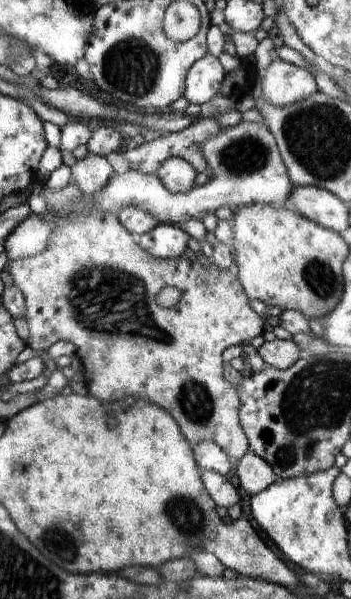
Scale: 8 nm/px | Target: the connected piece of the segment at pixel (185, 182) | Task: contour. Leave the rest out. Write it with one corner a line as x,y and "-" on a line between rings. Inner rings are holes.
178,156
168,158
166,163
160,166
157,174
166,189
174,193
194,189
198,177
197,171
185,159

